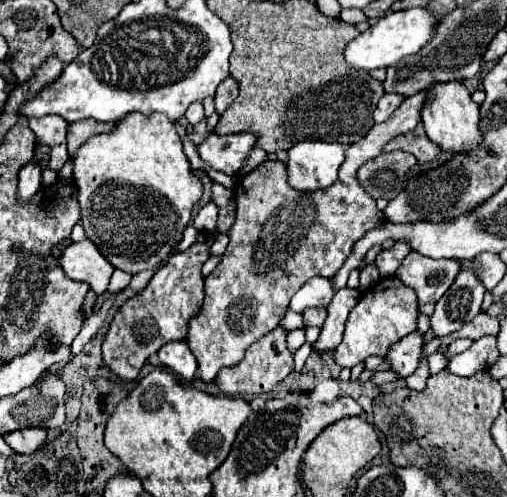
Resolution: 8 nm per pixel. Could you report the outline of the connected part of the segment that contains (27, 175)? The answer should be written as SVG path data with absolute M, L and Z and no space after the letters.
M32 157L32 161L26 167L22 167L18 177L18 199L28 201L42 185L42 163L38 161L38 157Z

